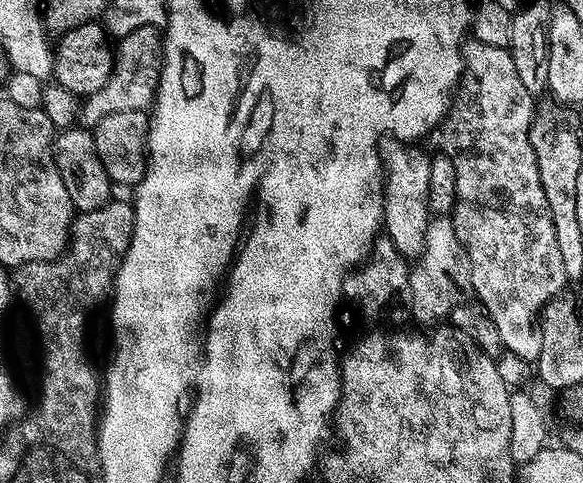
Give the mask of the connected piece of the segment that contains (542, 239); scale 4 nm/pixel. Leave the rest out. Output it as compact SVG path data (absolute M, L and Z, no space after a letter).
M469 40L462 45L461 60L464 73L462 73L461 81L452 95L451 105L439 127L439 133L441 133L440 153L447 155L451 160L451 164L455 164L455 192L457 198L451 211L455 236L459 236L459 244L467 252L467 260L471 264L471 276L473 277L471 290L478 294L475 294L476 297L485 306L491 320L498 328L501 346L508 353L519 356L526 364L533 364L536 363L541 351L541 339L537 327L540 312L554 296L562 293L566 289L565 285L567 285L565 269L563 268L563 256L559 253L559 240L555 240L555 220L551 220L551 208L547 208L547 196L543 196L543 180L539 180L539 164L529 139L529 129L533 123L535 113L535 105L533 106L535 98L534 95L527 92L527 88L523 88L523 80L519 80L519 72L515 72L513 55L509 53L506 47Z

